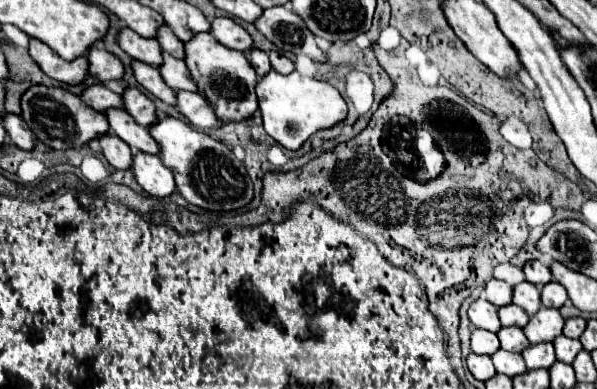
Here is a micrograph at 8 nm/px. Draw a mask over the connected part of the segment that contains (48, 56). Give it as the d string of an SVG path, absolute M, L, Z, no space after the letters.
M30 40L30 54L34 56L36 64L46 72L50 78L68 84L78 86L88 76L88 58L80 56L80 60L60 60L56 52L52 52L46 44L40 44L40 40Z

